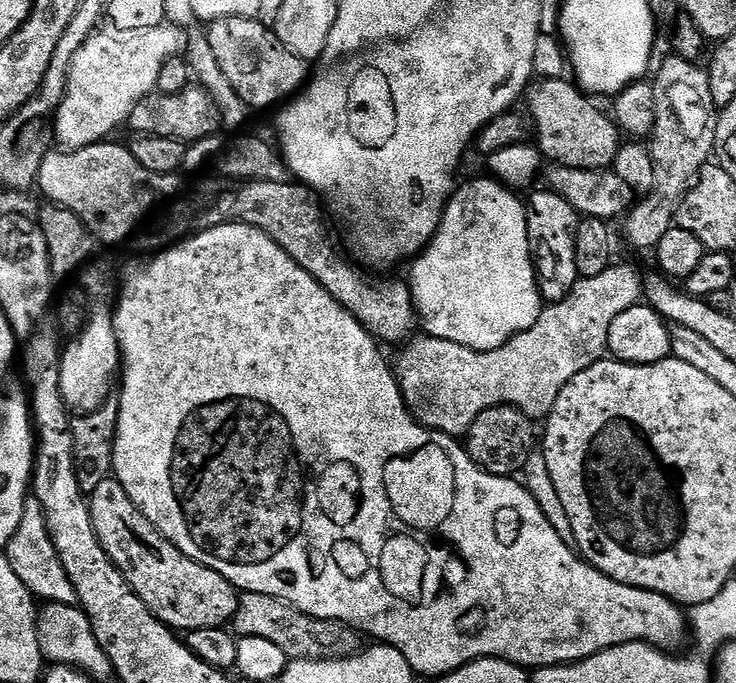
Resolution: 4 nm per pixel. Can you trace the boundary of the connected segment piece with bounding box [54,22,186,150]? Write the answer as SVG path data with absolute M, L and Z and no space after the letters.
M163 23L146 30L118 30L111 26L96 33L74 54L68 71L68 85L64 97L54 113L54 136L61 149L75 150L107 141L116 127L127 125L128 117L151 92L156 91L158 73L170 58L181 55L186 48L185 29L176 24Z

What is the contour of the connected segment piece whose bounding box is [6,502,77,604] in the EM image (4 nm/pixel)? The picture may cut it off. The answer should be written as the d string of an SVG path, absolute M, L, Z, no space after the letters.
M35 502L24 505L22 522L14 538L10 538L6 549L6 555L10 566L14 566L14 574L22 578L22 582L32 591L33 597L40 602L53 604L76 604L76 587L66 574L59 557L58 550L52 541L52 535L48 529L48 522L44 517L44 511Z

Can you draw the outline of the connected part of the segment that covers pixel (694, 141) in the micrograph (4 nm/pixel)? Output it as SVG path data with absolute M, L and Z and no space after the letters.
M675 54L660 64L656 80L651 81L656 121L652 127L650 147L654 158L654 194L633 203L623 217L624 236L636 248L655 249L658 242L674 226L676 210L688 189L696 183L701 168L713 159L716 146L718 109L710 95L707 71L694 61Z

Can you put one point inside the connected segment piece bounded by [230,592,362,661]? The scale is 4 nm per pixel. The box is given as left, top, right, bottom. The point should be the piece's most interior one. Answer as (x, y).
(301, 636)

